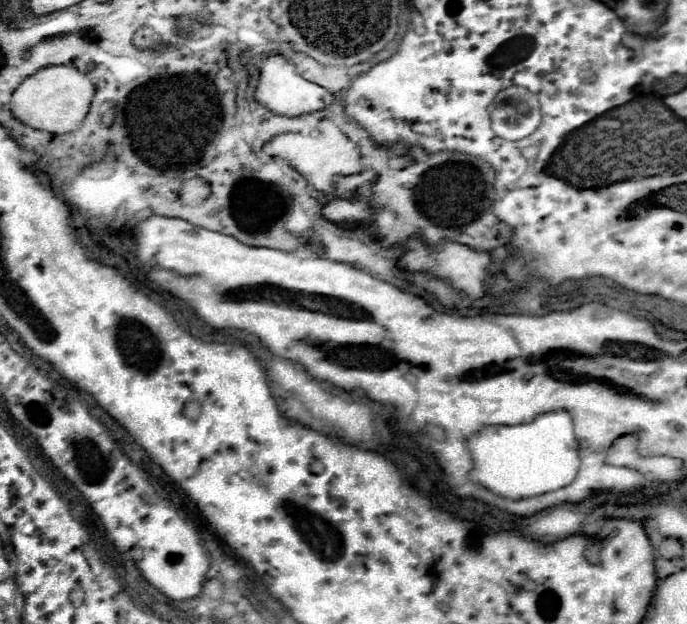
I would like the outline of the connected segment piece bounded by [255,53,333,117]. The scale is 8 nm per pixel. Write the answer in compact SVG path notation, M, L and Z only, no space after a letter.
M267 53L263 55L263 63L261 63L261 79L259 79L259 87L255 93L255 99L259 103L263 103L269 111L277 113L277 115L287 115L287 117L295 117L295 115L303 115L303 113L313 113L323 109L325 105L329 105L333 101L333 95L319 87L313 85L309 81L305 81L303 77L299 77L295 73L295 67L283 59L281 55L275 53Z

